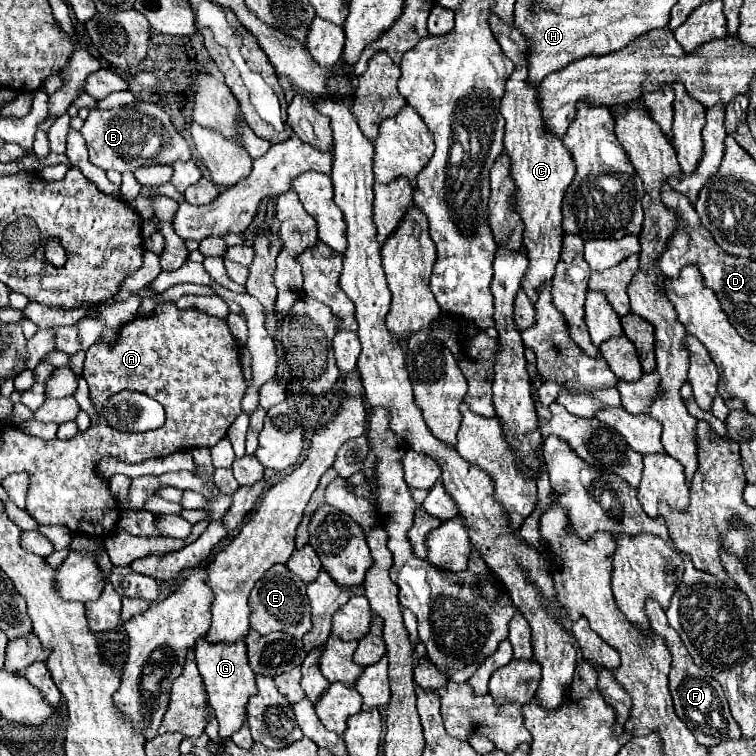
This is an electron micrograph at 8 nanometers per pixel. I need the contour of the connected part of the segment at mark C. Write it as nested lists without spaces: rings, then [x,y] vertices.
[[[495,14],[491,16],[491,30],[495,32],[495,38],[497,38],[503,54],[515,64],[515,70],[509,76],[507,86],[505,86],[505,96],[501,100],[501,114],[505,118],[505,122],[507,122],[505,124],[505,150],[507,150],[507,154],[511,158],[511,178],[513,178],[515,188],[517,188],[515,196],[513,196],[513,206],[515,206],[517,214],[521,216],[523,224],[525,224],[523,248],[525,248],[525,254],[527,254],[527,260],[529,260],[529,268],[527,268],[527,274],[525,274],[525,278],[521,282],[521,288],[527,292],[527,296],[531,296],[531,302],[535,304],[541,286],[553,278],[555,266],[559,262],[561,234],[563,234],[563,228],[561,228],[561,220],[563,220],[561,204],[563,204],[565,190],[567,190],[567,186],[571,184],[571,180],[575,176],[575,166],[573,166],[571,154],[567,152],[563,142],[543,130],[543,116],[541,116],[539,106],[537,106],[537,88],[527,82],[527,72],[529,72],[527,70],[527,50],[529,50],[529,42],[523,38],[523,34],[515,26],[507,26]]]

